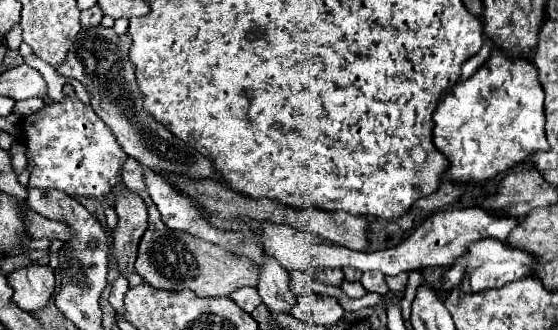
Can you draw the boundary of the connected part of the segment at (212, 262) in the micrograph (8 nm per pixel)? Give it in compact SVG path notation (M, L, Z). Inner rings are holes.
M149 201L149 227L139 243L135 271L157 289L191 289L197 297L227 297L241 287L257 287L261 271L244 256L233 257L223 247L197 239L185 231L173 231L159 219L157 207Z

